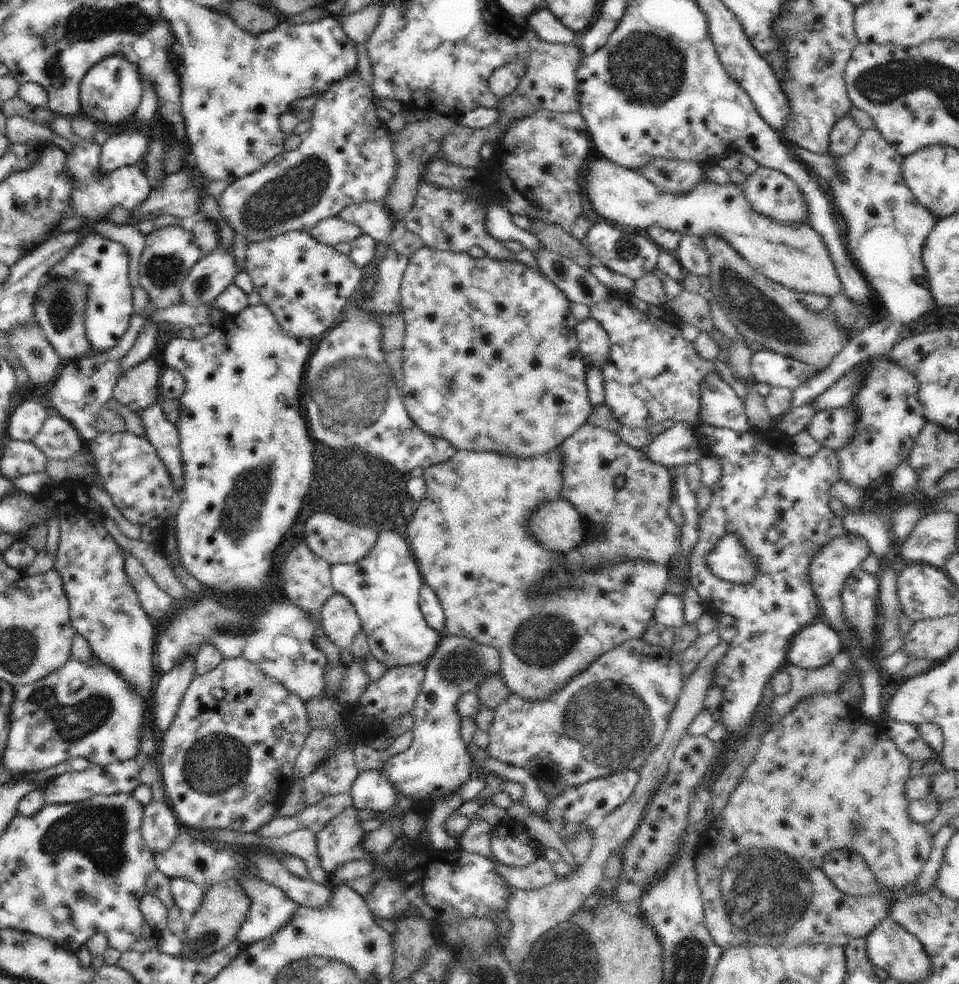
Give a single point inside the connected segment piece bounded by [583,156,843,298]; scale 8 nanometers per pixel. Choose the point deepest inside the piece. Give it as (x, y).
(793, 255)

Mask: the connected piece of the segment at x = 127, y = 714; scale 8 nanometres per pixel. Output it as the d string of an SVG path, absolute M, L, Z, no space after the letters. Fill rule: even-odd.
M72 658L58 670L51 672L47 677L35 683L24 685L16 689L14 700L12 701L10 713L10 732L7 738L6 750L4 751L1 767L11 775L24 776L29 774L41 773L43 770L55 767L61 762L82 757L89 760L92 765L106 766L116 761L127 761L130 759L139 759L139 746L141 745L141 726L145 721L146 702L141 696L133 692L125 679L118 676L118 673L108 665L100 663L97 658L92 665L86 665L80 661L74 661Z

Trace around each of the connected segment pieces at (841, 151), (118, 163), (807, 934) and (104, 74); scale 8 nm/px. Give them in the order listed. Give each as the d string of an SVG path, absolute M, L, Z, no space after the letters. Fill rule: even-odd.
M848 112L831 130L828 154L834 159L849 155L858 144L862 133L863 130L858 127L852 114Z
M137 127L122 128L119 134L114 134L104 143L101 148L101 157L99 160L99 168L104 175L118 170L120 167L128 165L138 165L146 158L149 149L149 139L138 131Z
M838 692L817 694L800 699L799 703L796 703L795 707L783 719L773 724L764 735L758 752L734 792L731 792L726 806L722 812L719 812L711 826L700 834L700 842L695 854L697 883L701 888L705 923L714 942L724 951L727 948L746 943L751 945L771 944L775 947L781 944L798 946L806 943L812 945L824 943L844 948L854 938L866 938L877 924L889 914L893 894L919 878L932 850L933 837L930 836L925 825L910 820L907 811L909 800L905 795L905 784L910 779L908 777L910 776L910 764L912 761L896 748L896 745L887 735L884 724L866 724L861 713L857 710L850 710ZM844 847L863 854L879 883L882 883L885 888L882 894L855 897L844 894L834 886L834 883L822 870L824 857L834 849L843 849Z
M112 55L96 63L84 75L79 101L82 114L105 127L119 126L133 120L143 95L143 84L136 65L123 55Z

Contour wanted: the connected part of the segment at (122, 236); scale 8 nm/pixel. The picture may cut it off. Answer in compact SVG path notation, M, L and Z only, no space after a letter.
M110 220L98 221L98 224L94 224L90 228L126 247L129 252L129 283L132 288L141 286L139 281L139 260L145 249L146 235L140 232L138 228L126 224L116 225Z

